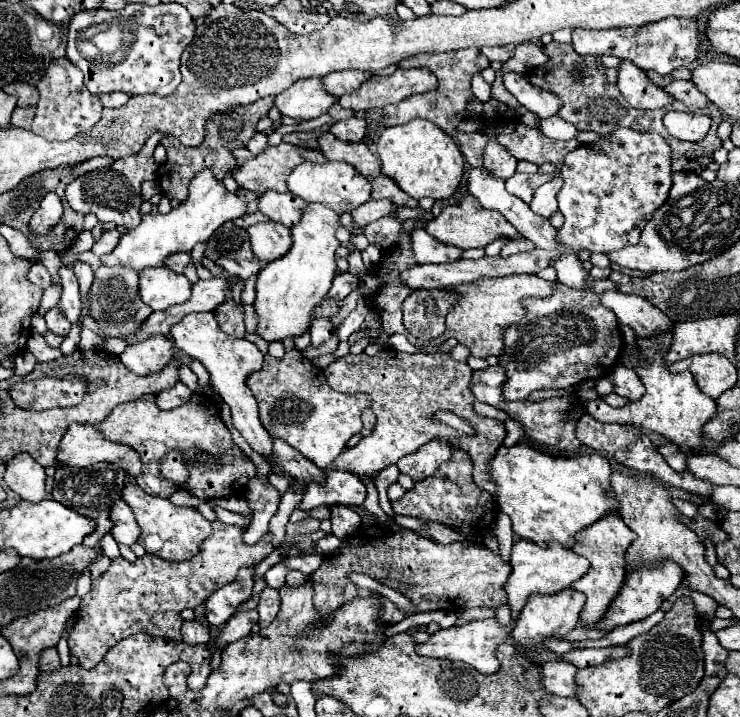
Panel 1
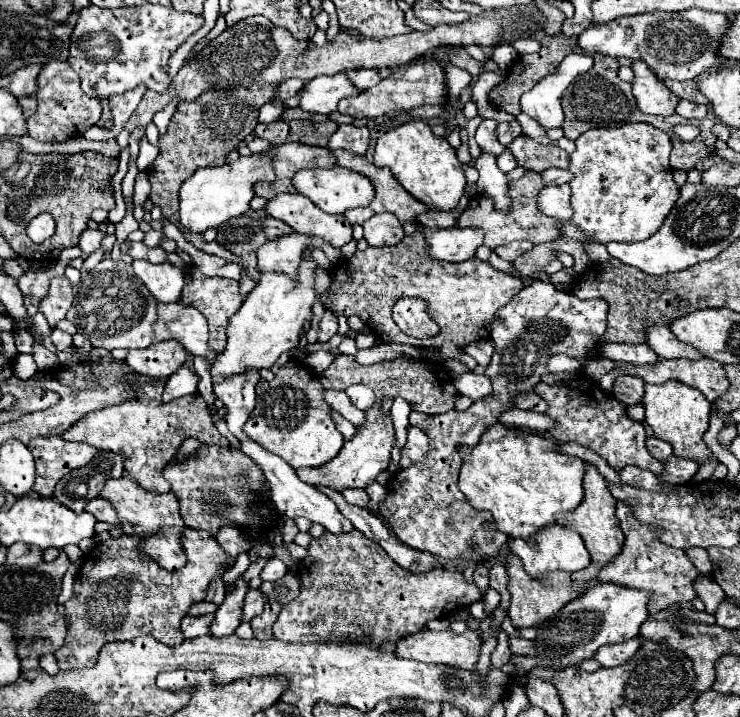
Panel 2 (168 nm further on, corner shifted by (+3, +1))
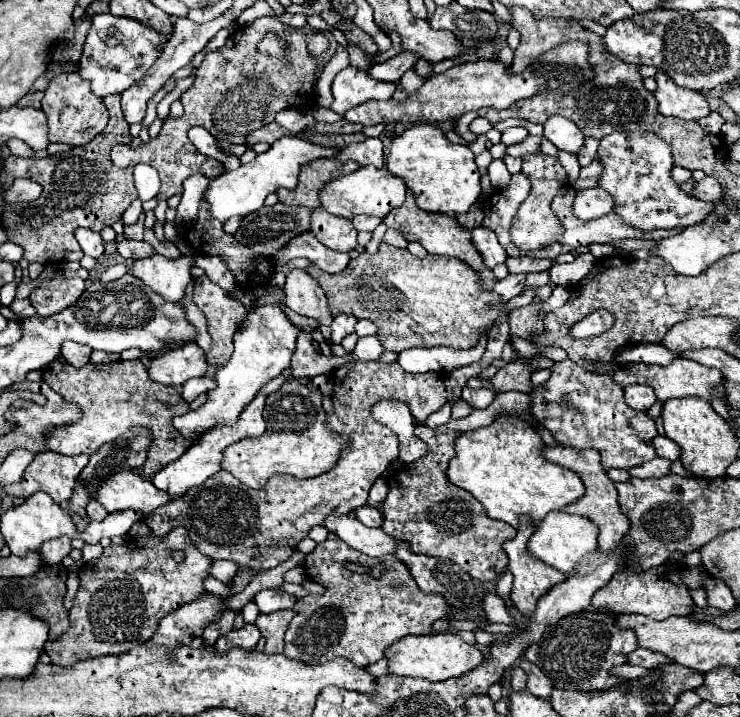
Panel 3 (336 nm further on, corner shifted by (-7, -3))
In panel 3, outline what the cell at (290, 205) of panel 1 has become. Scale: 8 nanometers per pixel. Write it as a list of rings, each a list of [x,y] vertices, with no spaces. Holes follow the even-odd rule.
[[[321,207],[311,209],[311,233],[333,251],[351,251],[357,247],[357,231],[349,219],[335,217]]]

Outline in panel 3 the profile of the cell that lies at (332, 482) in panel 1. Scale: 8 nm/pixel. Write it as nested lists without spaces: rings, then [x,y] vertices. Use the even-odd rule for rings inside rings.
[[[363,505],[363,507],[357,507],[355,511],[355,517],[359,521],[363,521],[367,527],[381,527],[381,513],[377,507],[371,507],[371,505]]]

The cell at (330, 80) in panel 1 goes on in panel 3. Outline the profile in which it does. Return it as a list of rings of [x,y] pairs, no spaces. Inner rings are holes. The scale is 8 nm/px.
[[[401,51],[399,55],[395,55],[393,59],[381,63],[381,65],[373,65],[367,73],[371,79],[377,79],[377,81],[385,81],[385,83],[399,83],[401,75],[415,65],[419,57],[417,55],[411,55],[409,51]]]

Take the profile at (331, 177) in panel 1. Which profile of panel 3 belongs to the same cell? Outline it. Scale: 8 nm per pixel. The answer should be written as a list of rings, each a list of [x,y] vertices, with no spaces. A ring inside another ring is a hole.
[[[371,165],[359,167],[355,173],[337,177],[337,179],[325,183],[323,189],[319,191],[321,207],[325,211],[329,211],[331,215],[347,217],[347,219],[353,219],[359,213],[383,217],[393,207],[399,207],[399,203],[403,203],[403,199],[405,199],[405,183],[403,183],[403,179],[391,175],[387,169],[377,169],[377,167],[371,167]]]

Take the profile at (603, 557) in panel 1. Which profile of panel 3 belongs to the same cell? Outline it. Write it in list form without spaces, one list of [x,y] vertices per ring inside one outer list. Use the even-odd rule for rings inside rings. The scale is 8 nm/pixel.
[[[557,445],[557,447],[545,447],[543,451],[545,459],[557,463],[557,465],[563,465],[567,469],[573,469],[581,479],[583,479],[583,485],[585,485],[585,497],[567,505],[563,511],[565,513],[573,513],[573,515],[581,515],[589,521],[593,521],[597,527],[599,527],[599,551],[609,555],[615,551],[615,547],[619,547],[619,543],[623,541],[623,537],[629,533],[629,519],[621,513],[621,507],[617,503],[617,489],[615,489],[615,483],[607,477],[605,469],[601,467],[601,455],[595,451],[595,449],[585,449],[585,451],[579,451],[579,449],[571,449],[571,447],[563,447],[563,445]]]

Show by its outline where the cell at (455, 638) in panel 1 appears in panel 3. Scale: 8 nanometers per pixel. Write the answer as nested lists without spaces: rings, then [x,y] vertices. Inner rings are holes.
[[[431,633],[431,635],[409,635],[393,643],[385,657],[389,659],[389,671],[401,677],[421,677],[429,681],[447,681],[459,677],[485,661],[481,651],[475,645],[465,643],[455,633]]]

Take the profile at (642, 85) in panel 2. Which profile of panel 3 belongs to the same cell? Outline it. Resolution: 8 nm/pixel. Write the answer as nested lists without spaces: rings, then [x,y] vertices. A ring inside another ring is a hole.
[[[657,71],[655,81],[657,81],[655,99],[659,103],[661,115],[679,117],[685,121],[689,121],[689,119],[697,121],[711,111],[705,97],[699,91],[675,87],[675,83],[671,83],[671,77],[661,71]]]

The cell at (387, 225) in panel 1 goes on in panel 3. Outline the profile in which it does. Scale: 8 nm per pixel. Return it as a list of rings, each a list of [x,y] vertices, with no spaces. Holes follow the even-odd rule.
[[[387,229],[385,235],[383,235],[383,243],[393,245],[393,247],[399,247],[399,249],[405,249],[407,247],[407,239],[397,229]]]

